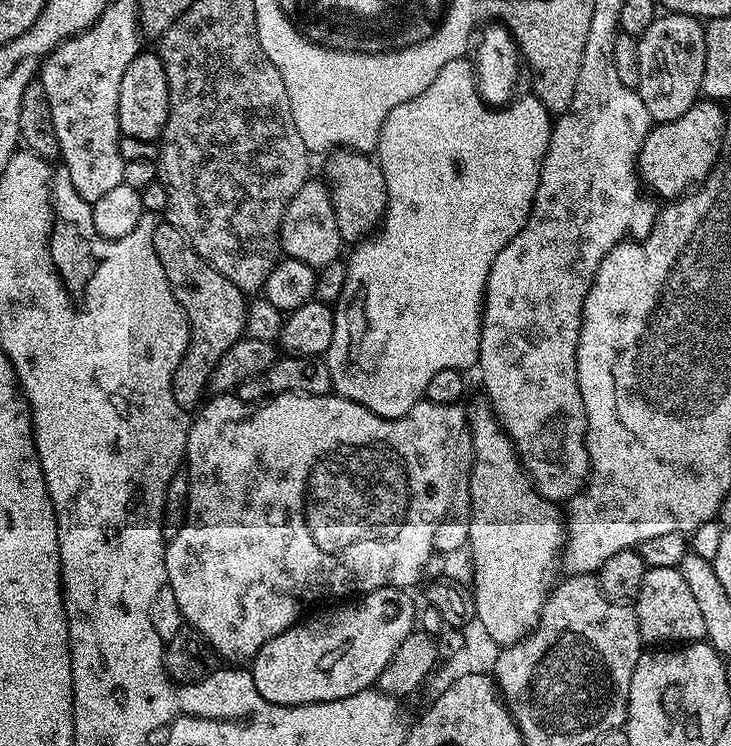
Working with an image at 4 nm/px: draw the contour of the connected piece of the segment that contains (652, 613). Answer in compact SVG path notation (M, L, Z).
M648 568L642 578L634 607L640 627L640 639L645 645L700 642L706 637L706 621L698 611L698 601L694 599L694 594L690 594L690 589L686 587L686 578L682 578L679 568Z

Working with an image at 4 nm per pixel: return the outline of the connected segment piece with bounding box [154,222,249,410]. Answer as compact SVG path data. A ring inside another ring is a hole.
M157 223L154 230L154 250L158 254L158 262L162 262L166 270L166 278L171 282L190 325L188 349L182 362L178 362L178 370L174 370L172 379L174 402L178 402L178 406L186 410L196 410L205 399L204 392L209 391L208 380L218 366L218 358L222 358L222 354L226 354L226 350L230 350L230 346L237 344L245 335L249 301L246 293L234 286L230 278L218 274L214 266L210 266L193 250L185 236L173 224Z

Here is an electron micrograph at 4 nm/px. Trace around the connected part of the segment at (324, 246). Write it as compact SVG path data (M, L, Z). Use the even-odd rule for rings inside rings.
M310 178L294 194L286 206L286 214L280 223L280 251L289 260L306 262L317 270L326 267L330 262L341 259L340 227L338 218L334 218L332 194L323 179Z

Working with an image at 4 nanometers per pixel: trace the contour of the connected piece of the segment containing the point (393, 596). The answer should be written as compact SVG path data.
M379 588L365 592L359 598L340 602L337 608L328 608L317 616L309 615L290 627L278 638L270 638L262 650L250 662L250 671L258 694L266 702L275 704L317 704L345 700L359 692L369 691L379 681L386 662L398 650L398 646L414 631L418 620L418 604L412 601L413 593L402 588Z

